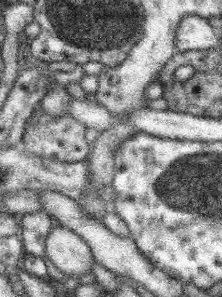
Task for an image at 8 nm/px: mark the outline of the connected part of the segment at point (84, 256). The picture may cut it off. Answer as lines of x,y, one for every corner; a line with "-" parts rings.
60,224
52,225
46,234
45,256
58,271
78,279
88,278
94,261
80,236

